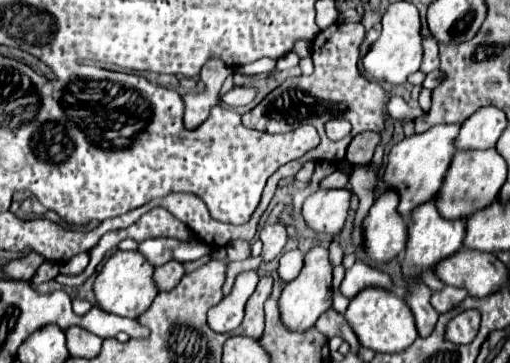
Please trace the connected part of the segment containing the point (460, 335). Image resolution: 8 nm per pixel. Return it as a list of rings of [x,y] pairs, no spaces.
[[[463,311],[449,323],[445,338],[456,345],[470,343],[477,335],[480,323],[481,317],[475,311]]]

